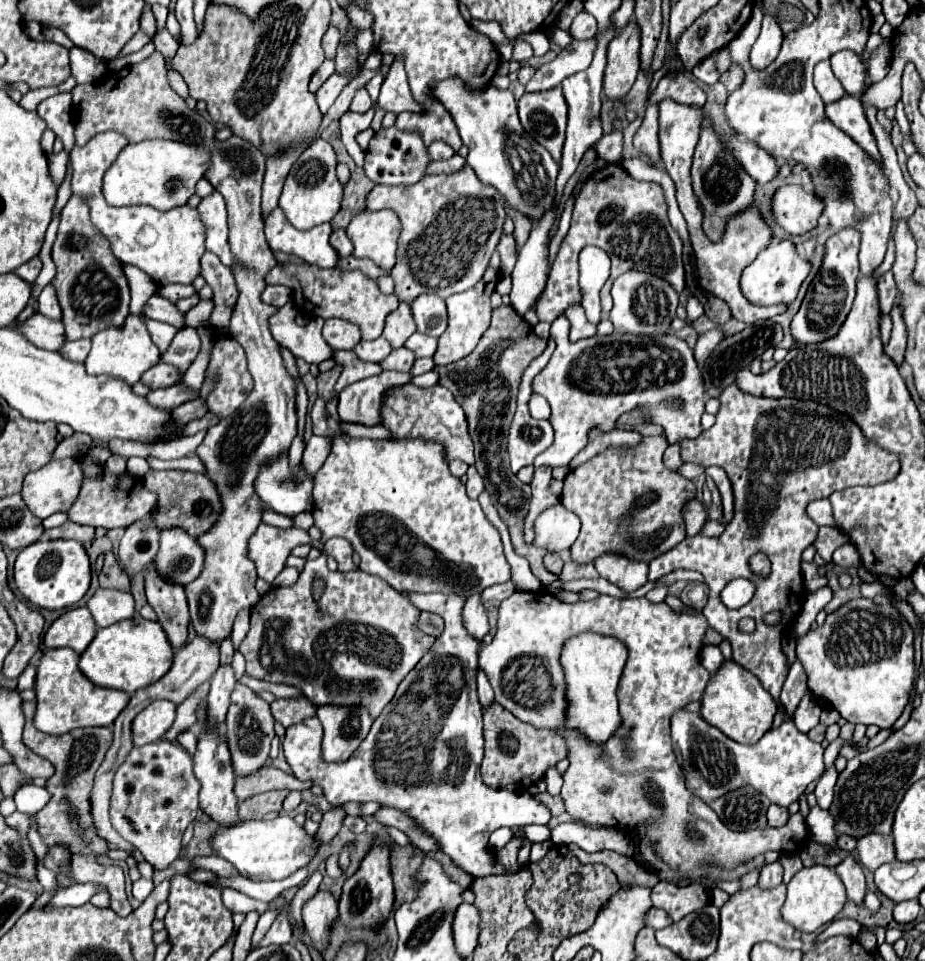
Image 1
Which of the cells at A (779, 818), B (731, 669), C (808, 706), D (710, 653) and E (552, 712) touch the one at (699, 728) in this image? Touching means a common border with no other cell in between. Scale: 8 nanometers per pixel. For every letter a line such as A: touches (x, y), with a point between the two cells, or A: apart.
A: touches (779, 805)
B: touches (728, 735)
C: touches (797, 727)
D: apart
E: touches (678, 762)

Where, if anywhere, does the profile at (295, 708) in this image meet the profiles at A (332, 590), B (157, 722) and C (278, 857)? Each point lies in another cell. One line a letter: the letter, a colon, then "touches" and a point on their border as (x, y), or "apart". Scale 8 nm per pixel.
A: touches (309, 700)
B: apart
C: apart

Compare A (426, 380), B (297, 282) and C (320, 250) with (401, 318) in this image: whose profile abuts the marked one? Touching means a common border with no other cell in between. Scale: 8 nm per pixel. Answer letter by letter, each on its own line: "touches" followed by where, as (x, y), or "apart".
A: apart
B: touches (385, 317)
C: apart

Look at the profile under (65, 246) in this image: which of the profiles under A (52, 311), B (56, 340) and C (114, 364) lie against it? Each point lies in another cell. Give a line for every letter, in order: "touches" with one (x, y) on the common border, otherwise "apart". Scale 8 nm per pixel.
A: touches (57, 300)
B: touches (64, 329)
C: touches (112, 325)

